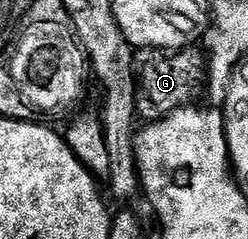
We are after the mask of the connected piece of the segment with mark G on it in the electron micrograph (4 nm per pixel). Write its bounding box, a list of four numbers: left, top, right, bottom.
[135,46,209,122]

